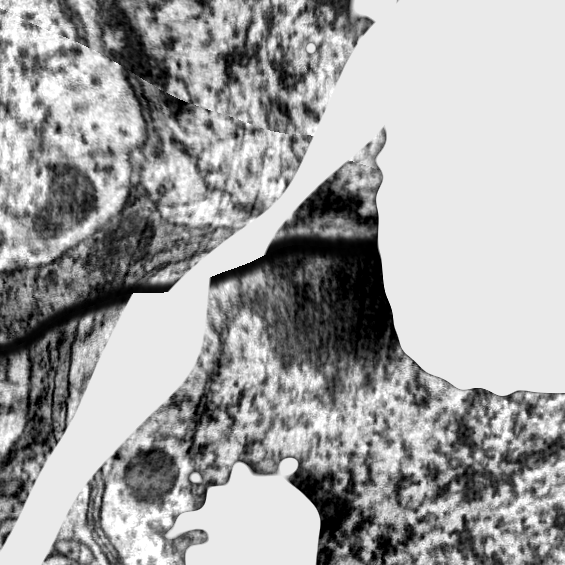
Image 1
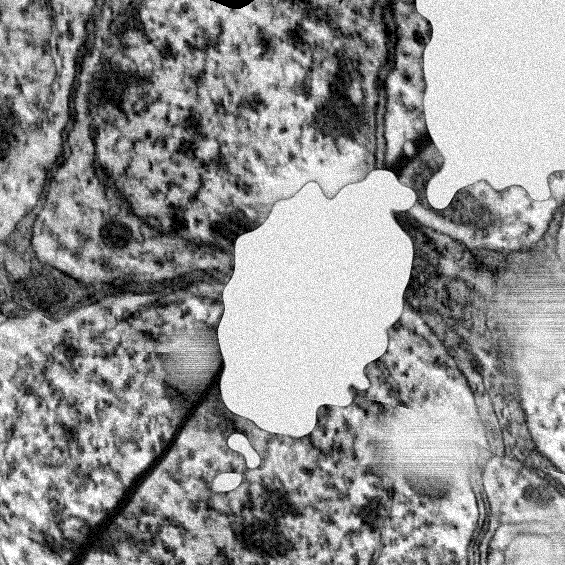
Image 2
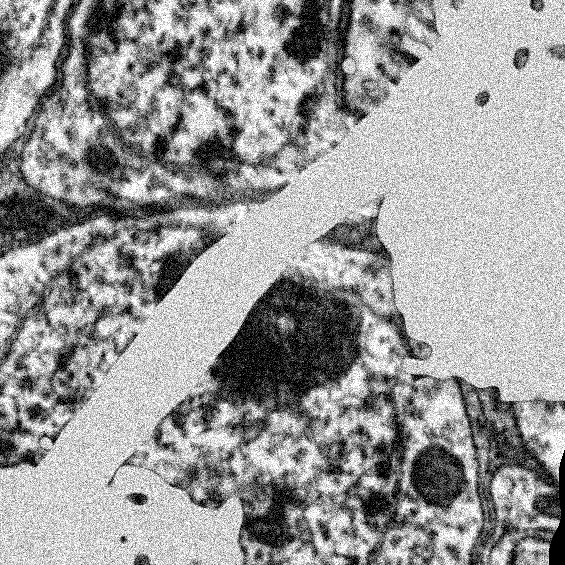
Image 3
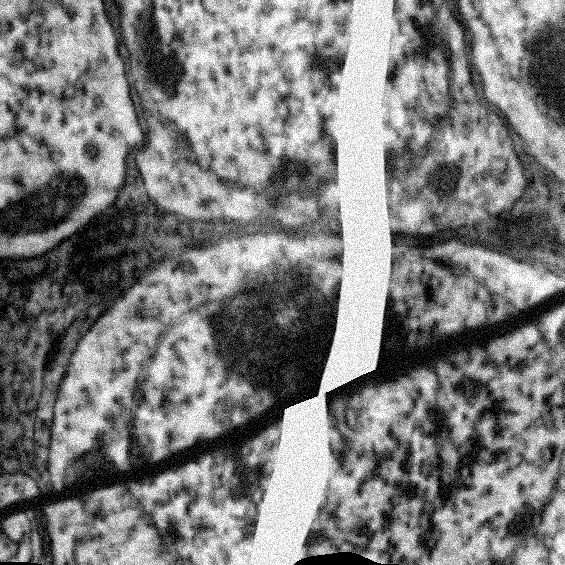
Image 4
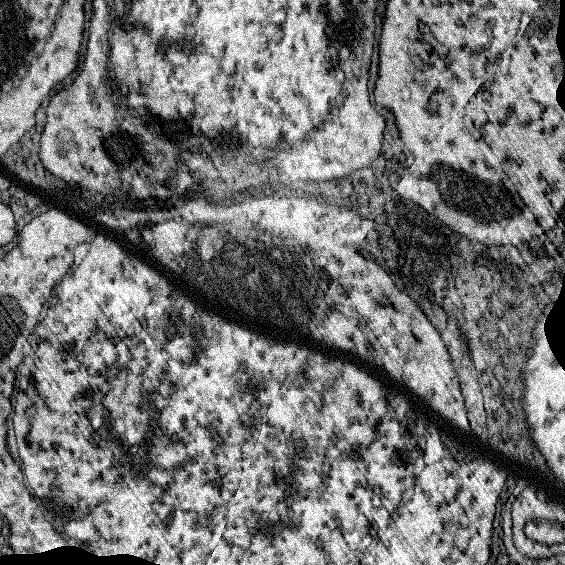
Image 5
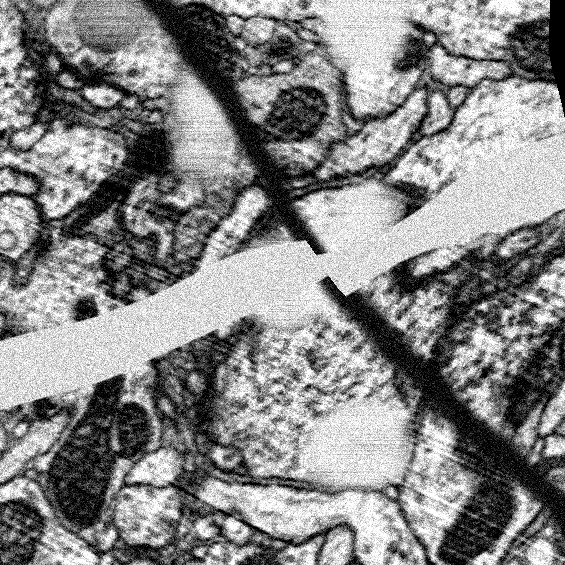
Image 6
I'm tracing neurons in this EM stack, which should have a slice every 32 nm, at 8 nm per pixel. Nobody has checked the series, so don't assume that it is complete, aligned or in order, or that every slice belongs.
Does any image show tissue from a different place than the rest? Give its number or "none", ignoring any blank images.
6

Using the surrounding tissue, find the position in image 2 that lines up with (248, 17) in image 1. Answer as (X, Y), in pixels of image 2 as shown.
(220, 73)

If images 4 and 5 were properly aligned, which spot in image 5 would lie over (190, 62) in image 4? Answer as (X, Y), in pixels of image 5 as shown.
(312, 33)

